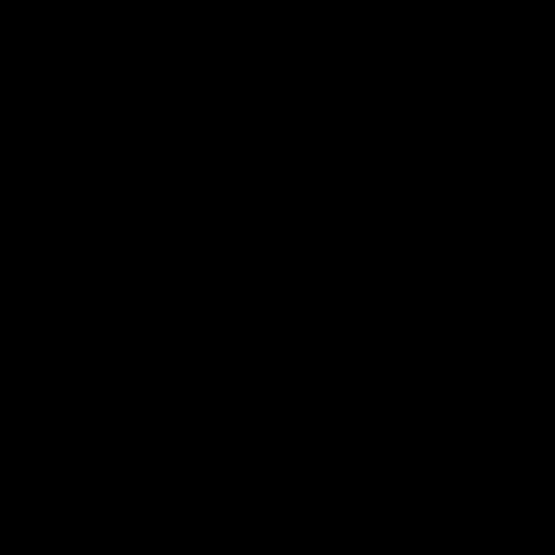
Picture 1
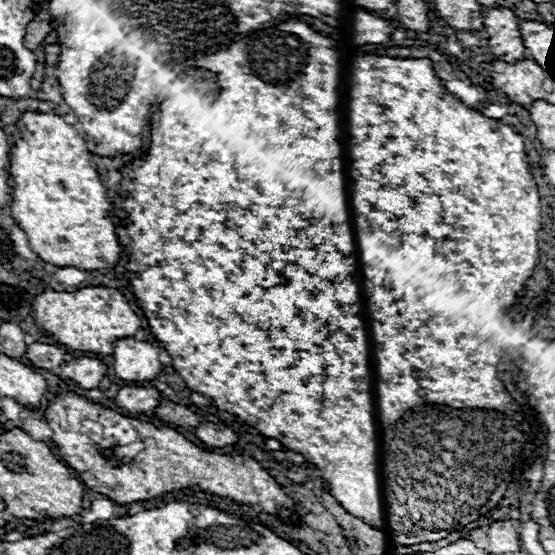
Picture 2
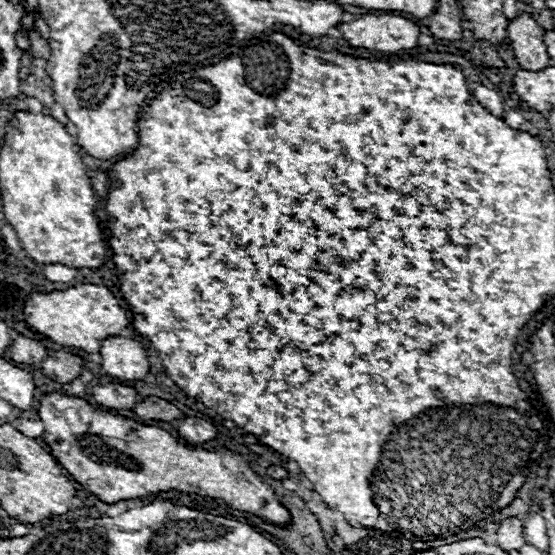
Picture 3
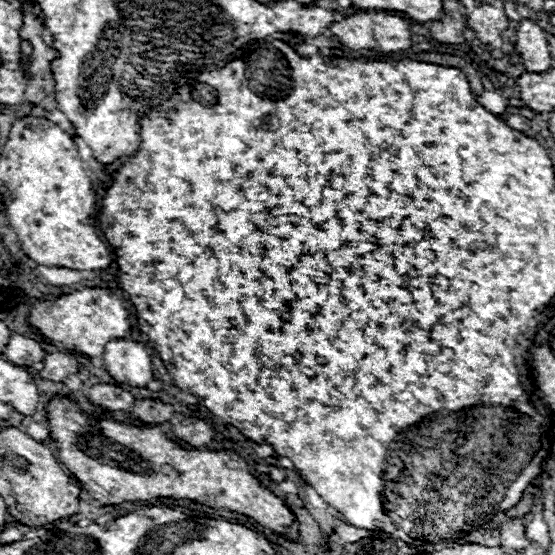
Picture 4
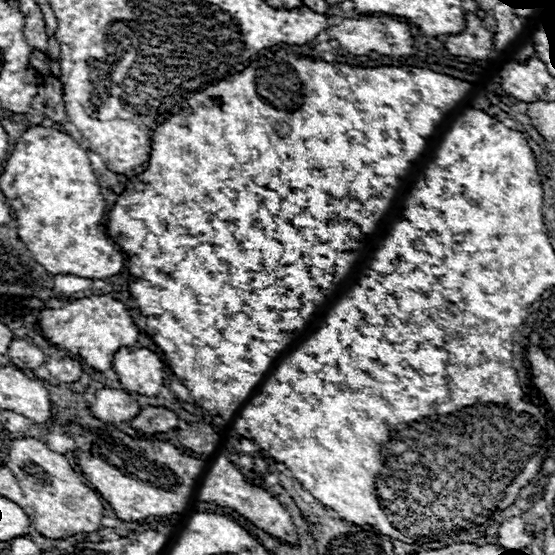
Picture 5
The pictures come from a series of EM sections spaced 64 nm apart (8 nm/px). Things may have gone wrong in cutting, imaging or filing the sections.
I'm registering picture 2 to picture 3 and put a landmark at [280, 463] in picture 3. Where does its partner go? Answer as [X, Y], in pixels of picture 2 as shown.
[299, 468]

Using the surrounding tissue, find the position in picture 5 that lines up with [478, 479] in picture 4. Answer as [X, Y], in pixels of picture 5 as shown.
[472, 475]

